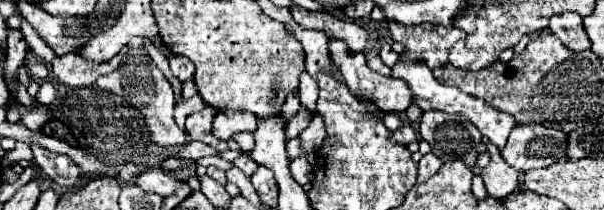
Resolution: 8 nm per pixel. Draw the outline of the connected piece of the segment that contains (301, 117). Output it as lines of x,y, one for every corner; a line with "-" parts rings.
301,105
299,111
293,115
293,119
287,123
287,139
299,137
299,133
309,125
309,121
311,121
311,113
309,113
309,109
305,109

